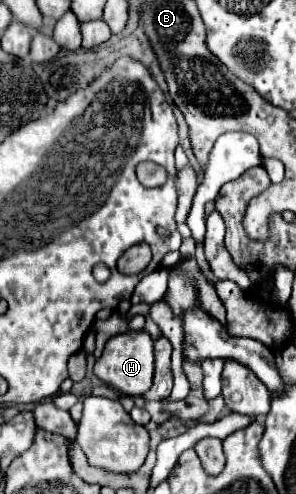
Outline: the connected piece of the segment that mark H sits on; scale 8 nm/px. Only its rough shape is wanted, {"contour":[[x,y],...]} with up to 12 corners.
{"contour":[[109,338],[95,376],[121,394],[151,388],[153,338]]}

